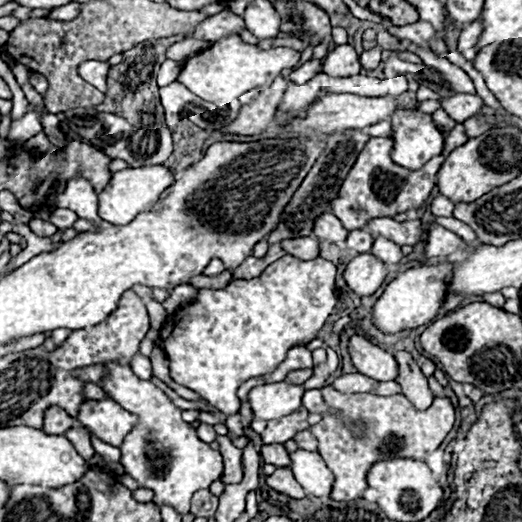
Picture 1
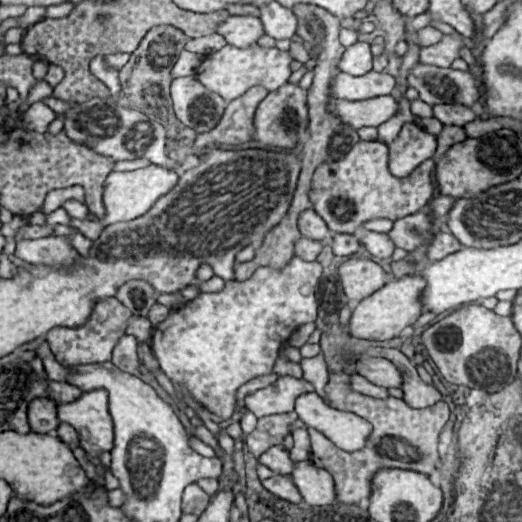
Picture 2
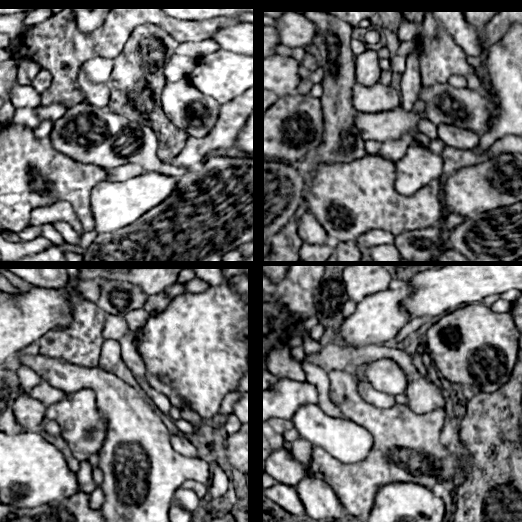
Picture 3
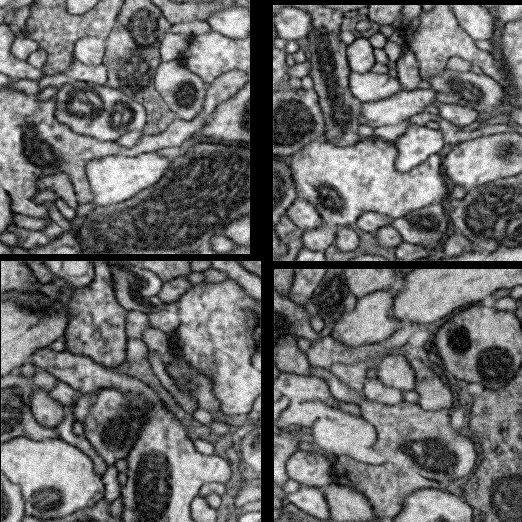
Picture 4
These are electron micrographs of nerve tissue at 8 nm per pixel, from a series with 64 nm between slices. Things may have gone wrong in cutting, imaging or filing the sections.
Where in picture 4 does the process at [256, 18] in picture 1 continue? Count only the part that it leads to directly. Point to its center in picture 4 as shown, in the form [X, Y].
[290, 25]

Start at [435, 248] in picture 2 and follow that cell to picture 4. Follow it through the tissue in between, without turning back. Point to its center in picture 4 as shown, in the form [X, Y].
[453, 246]

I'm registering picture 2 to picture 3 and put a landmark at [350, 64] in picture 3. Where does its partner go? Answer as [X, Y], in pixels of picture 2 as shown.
[339, 56]

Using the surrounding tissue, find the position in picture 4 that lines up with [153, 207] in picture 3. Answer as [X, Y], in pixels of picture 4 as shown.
[142, 187]

